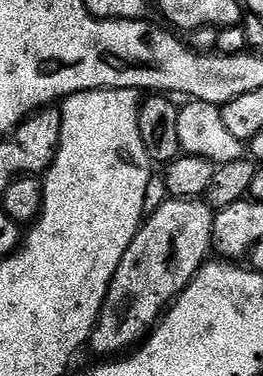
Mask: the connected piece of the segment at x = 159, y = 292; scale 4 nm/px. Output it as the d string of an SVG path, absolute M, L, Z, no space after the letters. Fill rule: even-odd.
M169 198L163 203L161 210L144 219L133 242L129 242L129 250L125 250L125 258L121 258L121 266L117 266L109 282L105 302L91 331L89 348L92 348L99 358L122 357L151 335L152 328L159 323L163 313L187 289L189 282L193 282L193 278L202 270L203 265L208 263L213 252L211 239L214 221L215 212L203 198L197 200Z

